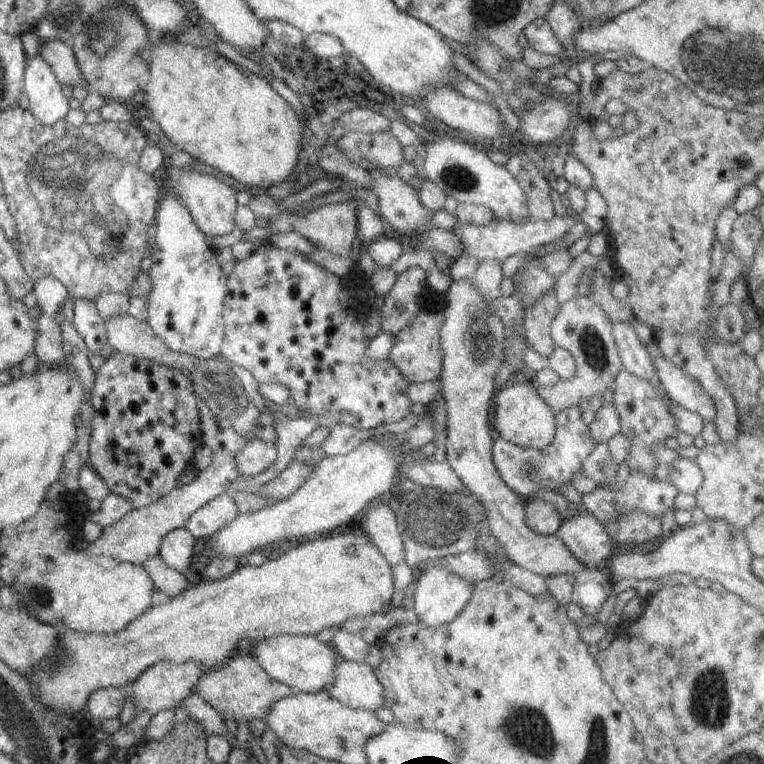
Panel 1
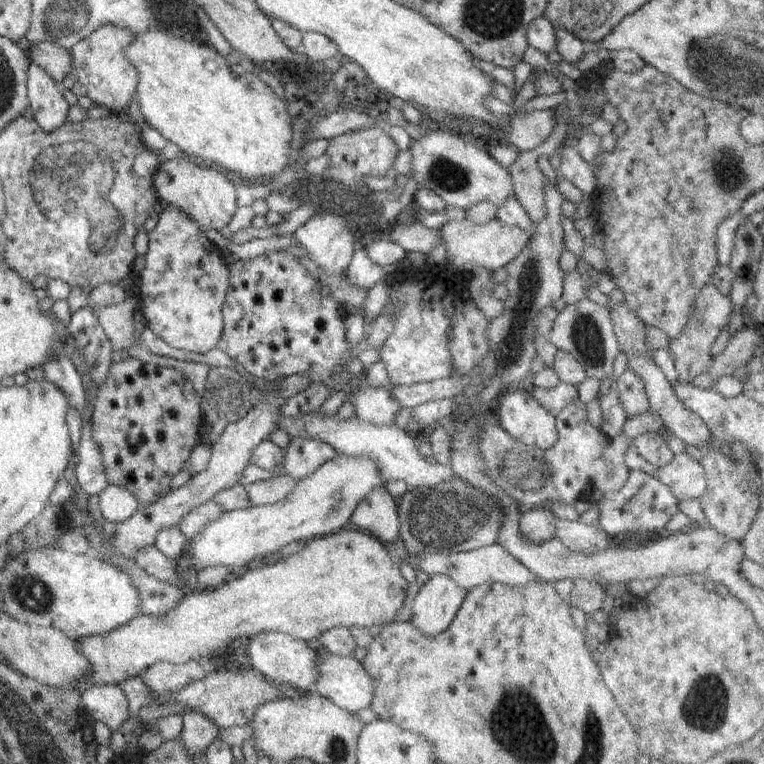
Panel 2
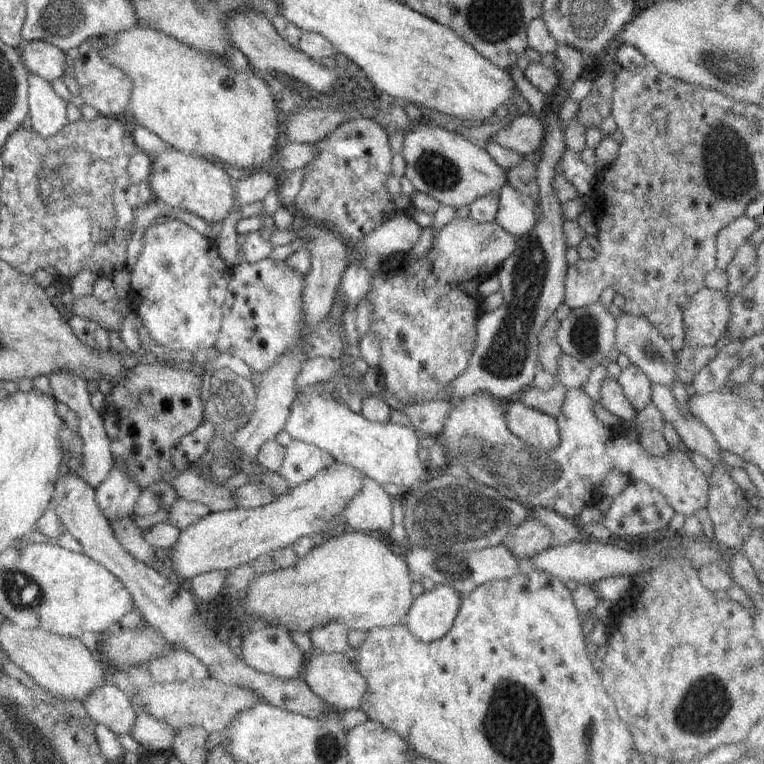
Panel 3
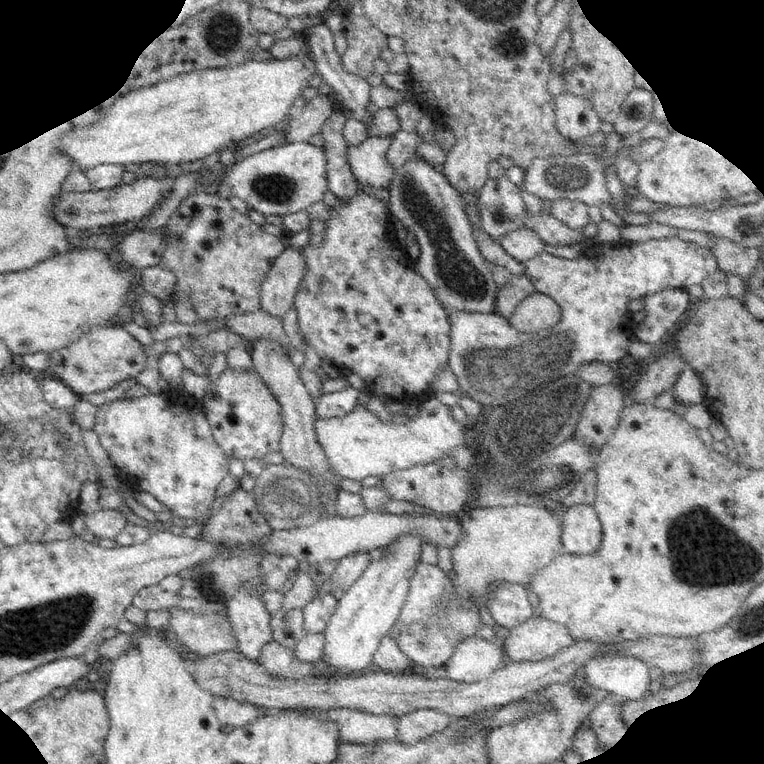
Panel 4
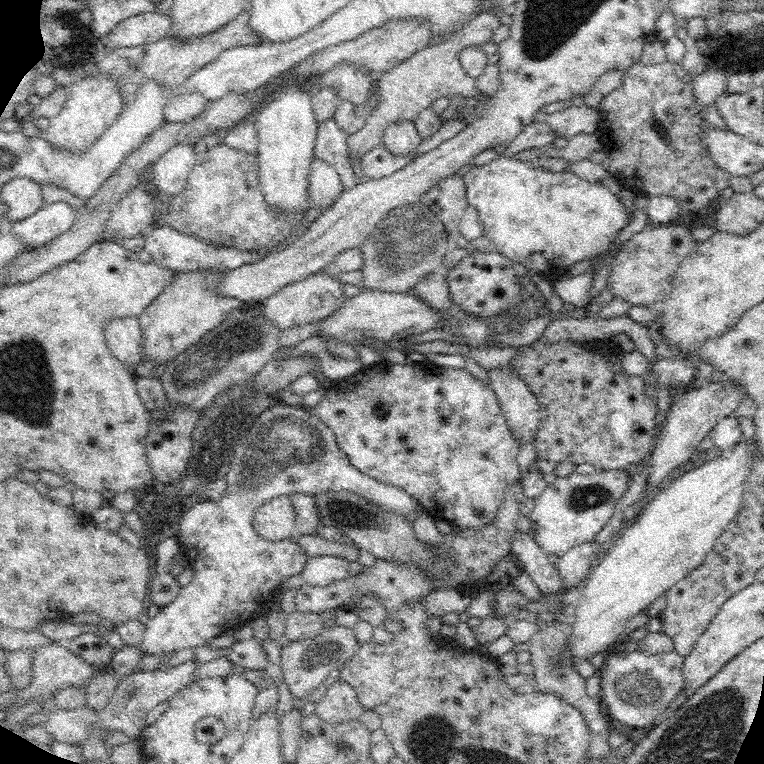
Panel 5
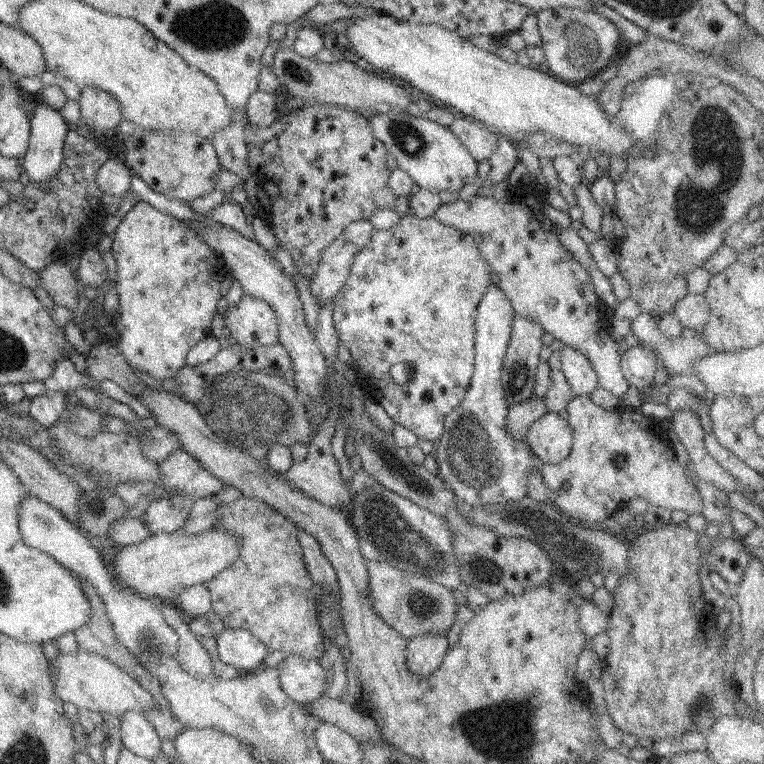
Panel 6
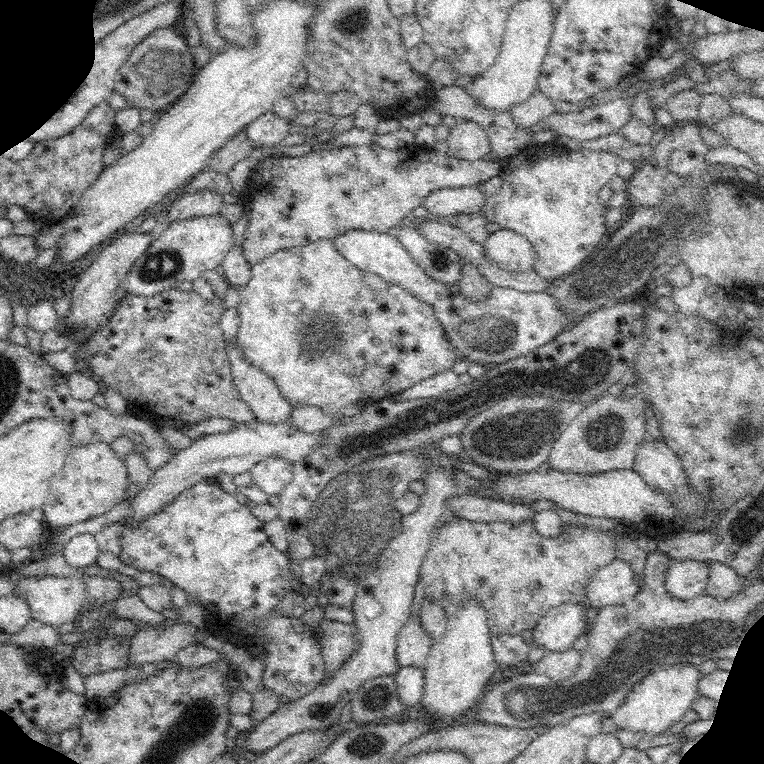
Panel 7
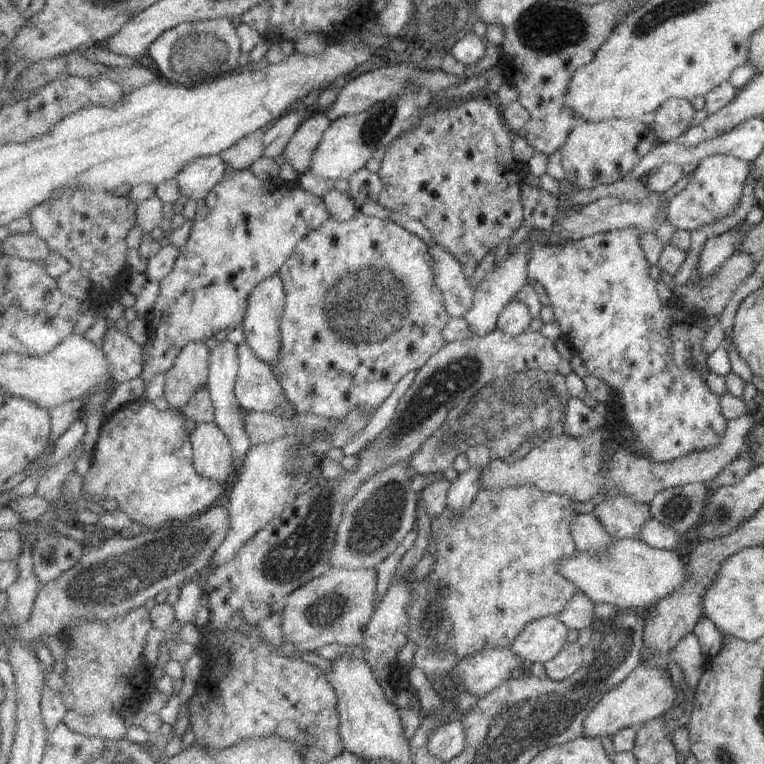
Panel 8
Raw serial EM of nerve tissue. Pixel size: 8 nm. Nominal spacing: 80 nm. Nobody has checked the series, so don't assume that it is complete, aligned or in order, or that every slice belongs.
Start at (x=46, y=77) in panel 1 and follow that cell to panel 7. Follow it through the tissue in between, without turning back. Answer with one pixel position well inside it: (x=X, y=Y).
(x=55, y=600)

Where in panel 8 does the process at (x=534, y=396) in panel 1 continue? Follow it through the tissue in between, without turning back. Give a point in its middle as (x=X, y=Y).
(x=211, y=458)

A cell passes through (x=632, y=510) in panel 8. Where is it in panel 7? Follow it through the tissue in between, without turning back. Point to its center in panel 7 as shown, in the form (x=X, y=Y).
(x=414, y=645)

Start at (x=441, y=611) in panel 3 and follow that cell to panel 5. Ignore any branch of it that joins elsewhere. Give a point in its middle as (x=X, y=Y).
(x=125, y=340)

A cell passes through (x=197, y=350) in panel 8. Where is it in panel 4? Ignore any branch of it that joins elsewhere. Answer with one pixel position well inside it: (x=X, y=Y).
(x=523, y=245)

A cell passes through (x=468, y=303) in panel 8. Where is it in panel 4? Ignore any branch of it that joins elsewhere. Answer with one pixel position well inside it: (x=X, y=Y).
(x=288, y=270)

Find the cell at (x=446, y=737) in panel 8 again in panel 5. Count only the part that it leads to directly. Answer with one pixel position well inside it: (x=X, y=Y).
(x=49, y=222)

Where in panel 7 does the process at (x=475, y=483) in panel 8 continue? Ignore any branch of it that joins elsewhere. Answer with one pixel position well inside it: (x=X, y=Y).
(x=474, y=507)

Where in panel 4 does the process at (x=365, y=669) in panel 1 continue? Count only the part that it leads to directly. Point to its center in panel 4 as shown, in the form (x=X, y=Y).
(x=540, y=638)

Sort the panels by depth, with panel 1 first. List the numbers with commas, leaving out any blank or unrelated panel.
1, 2, 3, 4, 5, 6, 7, 8

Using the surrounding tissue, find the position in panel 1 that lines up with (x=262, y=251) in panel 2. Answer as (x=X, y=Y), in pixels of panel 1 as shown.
(x=262, y=251)

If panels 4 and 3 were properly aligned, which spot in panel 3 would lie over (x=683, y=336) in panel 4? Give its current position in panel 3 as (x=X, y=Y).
(x=637, y=548)

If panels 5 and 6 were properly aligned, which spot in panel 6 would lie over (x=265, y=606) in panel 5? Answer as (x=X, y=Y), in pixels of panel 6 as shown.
(x=632, y=415)

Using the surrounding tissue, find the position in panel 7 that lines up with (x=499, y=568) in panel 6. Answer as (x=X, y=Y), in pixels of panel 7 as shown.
(x=600, y=352)

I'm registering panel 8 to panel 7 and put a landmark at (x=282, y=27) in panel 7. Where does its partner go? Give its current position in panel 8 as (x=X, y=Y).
(x=99, y=145)

